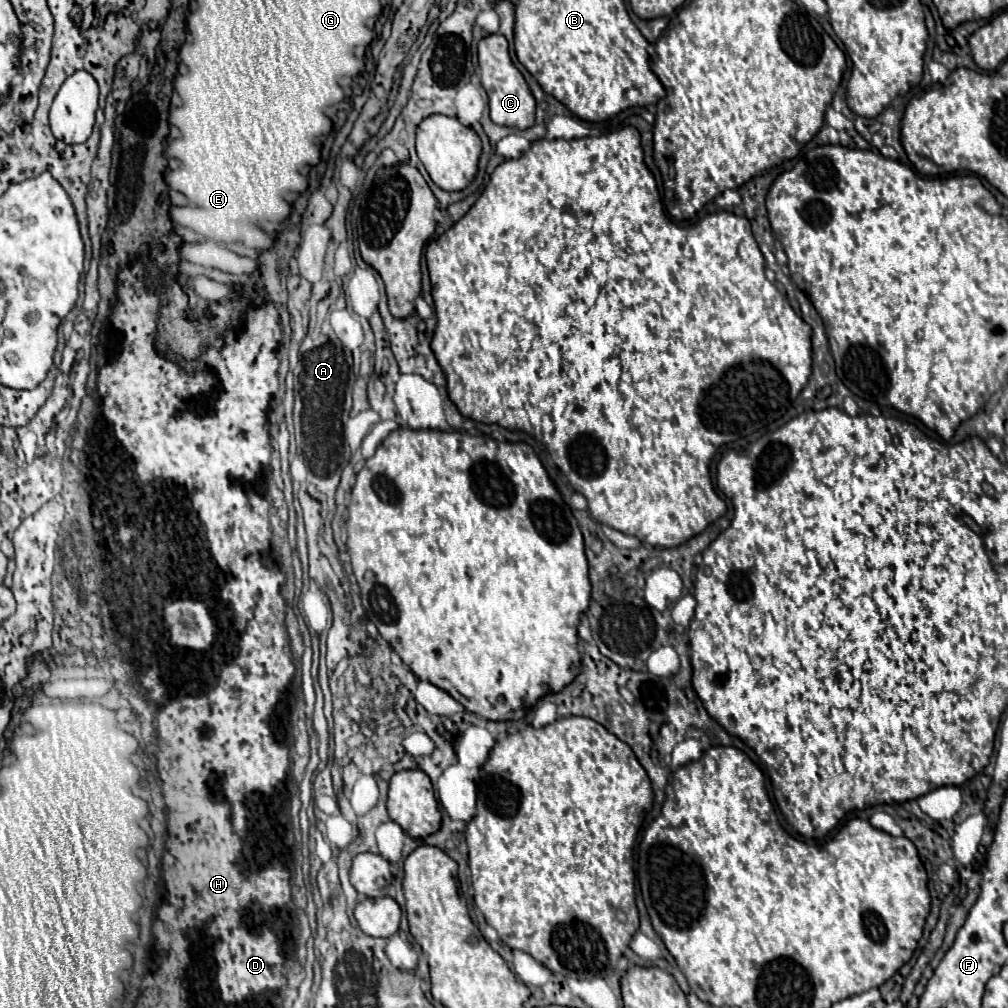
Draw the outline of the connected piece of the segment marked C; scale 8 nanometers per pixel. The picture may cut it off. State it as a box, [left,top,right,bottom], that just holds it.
[478,34,536,128]

